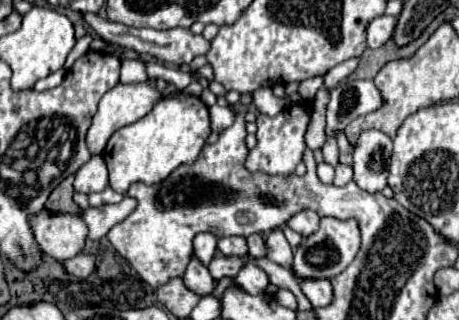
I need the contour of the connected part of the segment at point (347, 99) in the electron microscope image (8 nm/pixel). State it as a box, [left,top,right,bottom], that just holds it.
[323,79,383,167]

